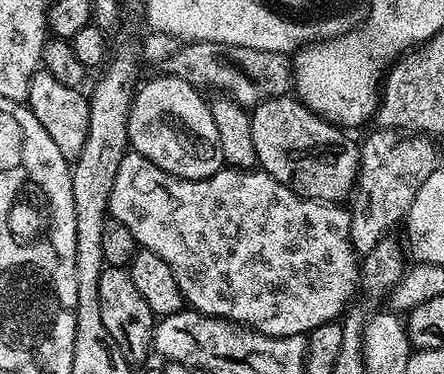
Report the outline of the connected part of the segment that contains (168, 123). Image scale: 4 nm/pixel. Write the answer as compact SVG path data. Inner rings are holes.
M169 75L157 76L151 81L143 80L135 92L128 117L129 148L144 155L144 159L156 163L156 167L177 177L199 181L216 175L224 168L224 162L220 151L220 135L216 132L216 123L212 119L210 101L202 98L203 94L196 86L184 79Z

